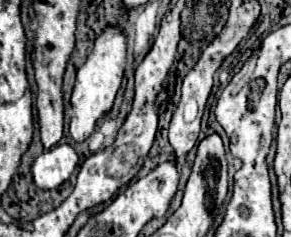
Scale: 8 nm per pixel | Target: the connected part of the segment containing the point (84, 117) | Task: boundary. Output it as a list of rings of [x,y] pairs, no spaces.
[[[107,27],[97,37],[95,47],[89,53],[85,65],[79,67],[77,81],[75,81],[73,95],[71,95],[73,119],[69,123],[70,136],[75,142],[85,141],[93,133],[97,119],[103,117],[113,107],[113,99],[121,85],[123,71],[125,71],[125,51],[127,51],[127,43],[125,43],[125,35],[121,33],[121,29]]]

